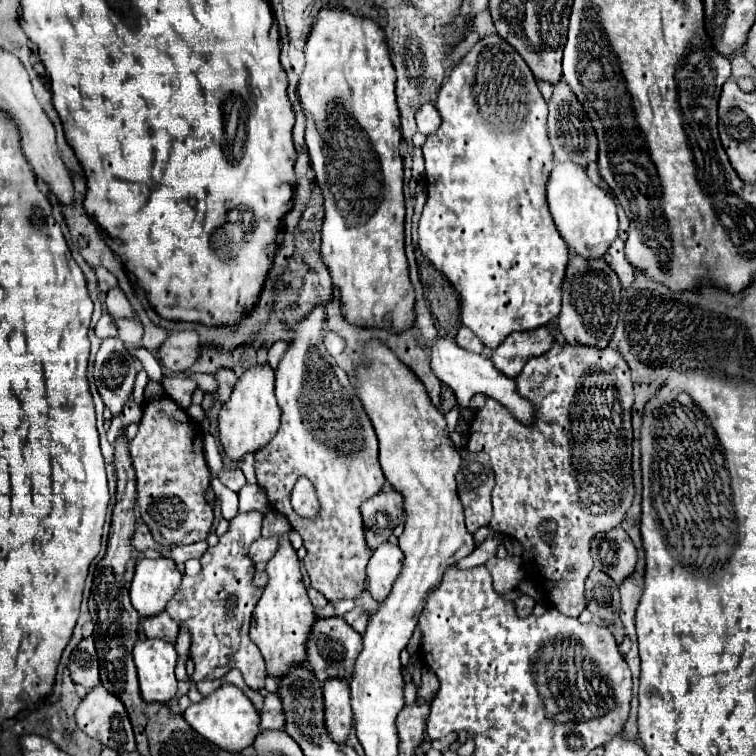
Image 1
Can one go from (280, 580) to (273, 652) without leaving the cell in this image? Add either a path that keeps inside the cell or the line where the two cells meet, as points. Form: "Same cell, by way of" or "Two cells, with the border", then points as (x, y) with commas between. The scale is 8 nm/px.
Same cell, by way of (280, 606)

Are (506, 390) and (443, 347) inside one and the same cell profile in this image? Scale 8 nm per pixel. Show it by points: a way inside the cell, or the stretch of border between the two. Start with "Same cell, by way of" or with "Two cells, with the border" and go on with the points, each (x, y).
Same cell, by way of (472, 375)

